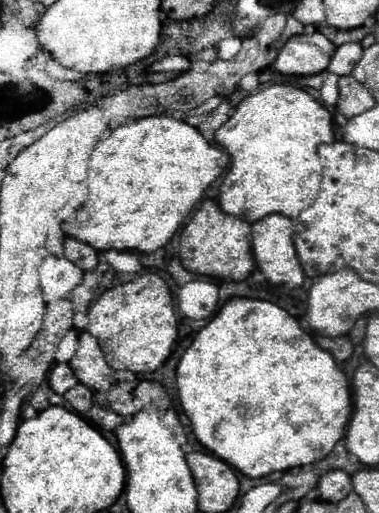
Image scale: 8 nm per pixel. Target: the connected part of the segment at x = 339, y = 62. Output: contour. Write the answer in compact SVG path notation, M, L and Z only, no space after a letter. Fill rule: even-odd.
M354 42L342 44L342 46L338 46L338 48L334 50L334 54L332 54L332 58L330 58L328 70L330 70L332 74L336 74L336 76L350 74L352 68L356 66L356 62L360 60L360 56L362 56L360 44L354 44Z

